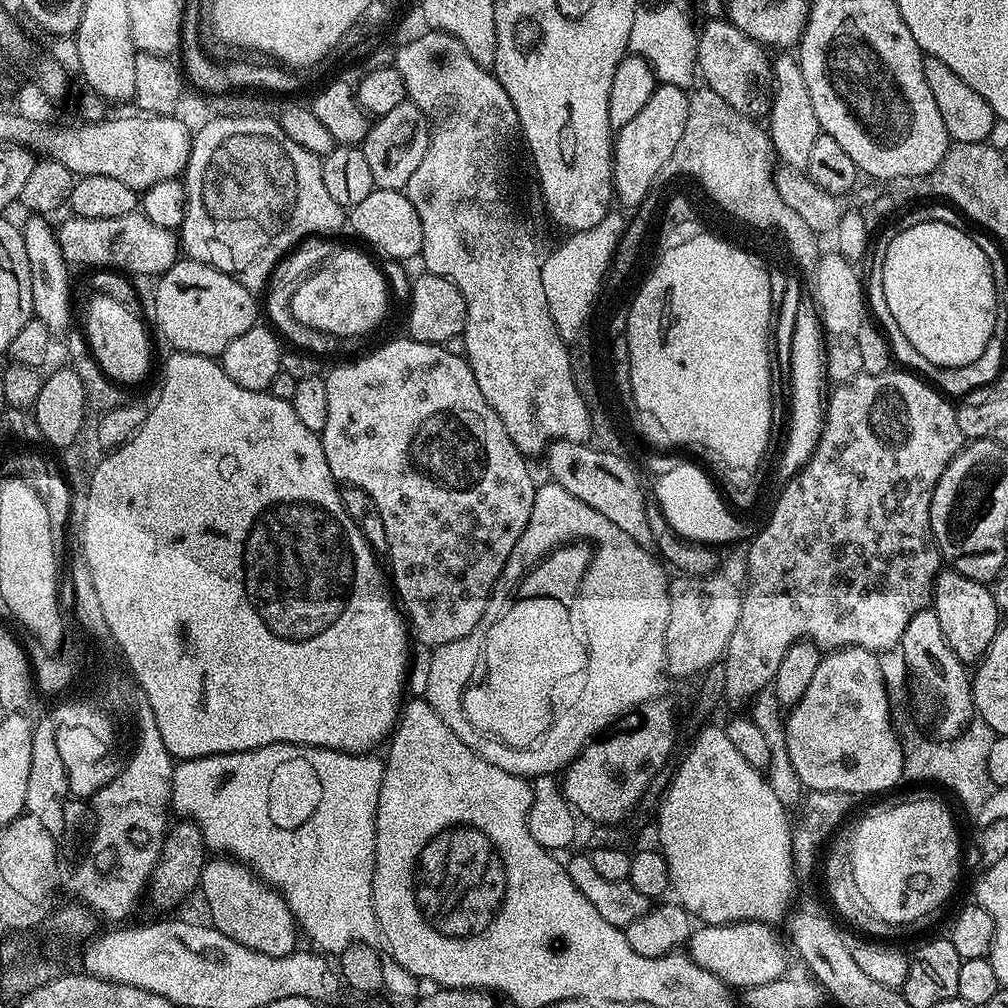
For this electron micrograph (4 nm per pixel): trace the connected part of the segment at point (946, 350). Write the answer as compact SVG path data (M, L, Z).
M930 219L923 224L910 224L888 244L884 261L880 264L878 283L886 293L886 306L894 314L902 334L926 358L939 368L970 366L974 358L986 350L990 334L994 334L996 317L996 291L994 274L990 270L990 258L986 258L979 239L960 228L955 228L948 220Z

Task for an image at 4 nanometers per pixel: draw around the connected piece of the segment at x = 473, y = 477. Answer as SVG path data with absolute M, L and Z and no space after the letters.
M403 339L392 340L389 344L374 349L369 356L360 356L349 364L340 364L332 373L324 376L326 426L323 432L319 433L319 438L326 454L326 466L330 466L332 477L341 485L358 486L358 490L366 490L366 494L374 498L374 506L378 506L378 514L382 514L382 522L386 526L386 556L387 559L392 559L390 584L394 589L395 599L403 611L411 639L417 645L434 649L446 642L466 638L466 634L470 634L474 626L478 625L479 619L484 616L488 600L510 558L510 550L514 550L514 542L522 538L522 530L526 530L526 522L530 522L530 510L534 510L538 484L537 481L532 481L532 472L528 469L529 461L520 453L518 446L514 446L510 434L506 434L506 426L502 426L498 414L486 402L486 398L482 398L482 390L478 390L478 382L474 382L474 370L470 370L463 355L450 354L442 344Z

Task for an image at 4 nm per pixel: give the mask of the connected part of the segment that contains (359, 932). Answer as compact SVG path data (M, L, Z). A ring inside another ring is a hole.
M271 744L265 748L255 748L249 752L224 752L221 756L203 756L197 760L182 760L172 770L171 807L180 811L181 817L187 818L199 828L205 845L213 853L227 854L241 864L248 865L261 880L271 884L283 896L290 906L292 916L297 922L299 931L313 940L321 953L338 954L347 944L361 940L378 949L385 947L384 935L374 914L372 905L372 883L376 865L376 811L378 810L378 790L382 786L384 760L376 754L353 754L336 752L333 748L308 748L305 744Z

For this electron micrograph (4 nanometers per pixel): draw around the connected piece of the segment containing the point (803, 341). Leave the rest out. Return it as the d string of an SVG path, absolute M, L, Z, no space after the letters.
M802 300L799 304L798 314L795 315L794 335L793 335L793 341L791 343L791 384L792 384L792 390L791 390L792 406L791 406L791 414L789 416L789 429L788 429L788 435L785 437L785 443L782 450L784 452L782 454L782 460L780 462L781 467L778 470L779 474L783 477L782 479L784 480L791 479L793 476L797 474L797 472L803 469L805 462L809 460L813 452L815 452L816 450L817 442L819 442L820 440L821 430L824 426L824 414L826 411L826 390L824 392L823 386L824 384L826 385L826 342L824 339L824 329L821 324L821 319L819 317L819 311L817 310L815 303L810 300L809 302L808 300Z

